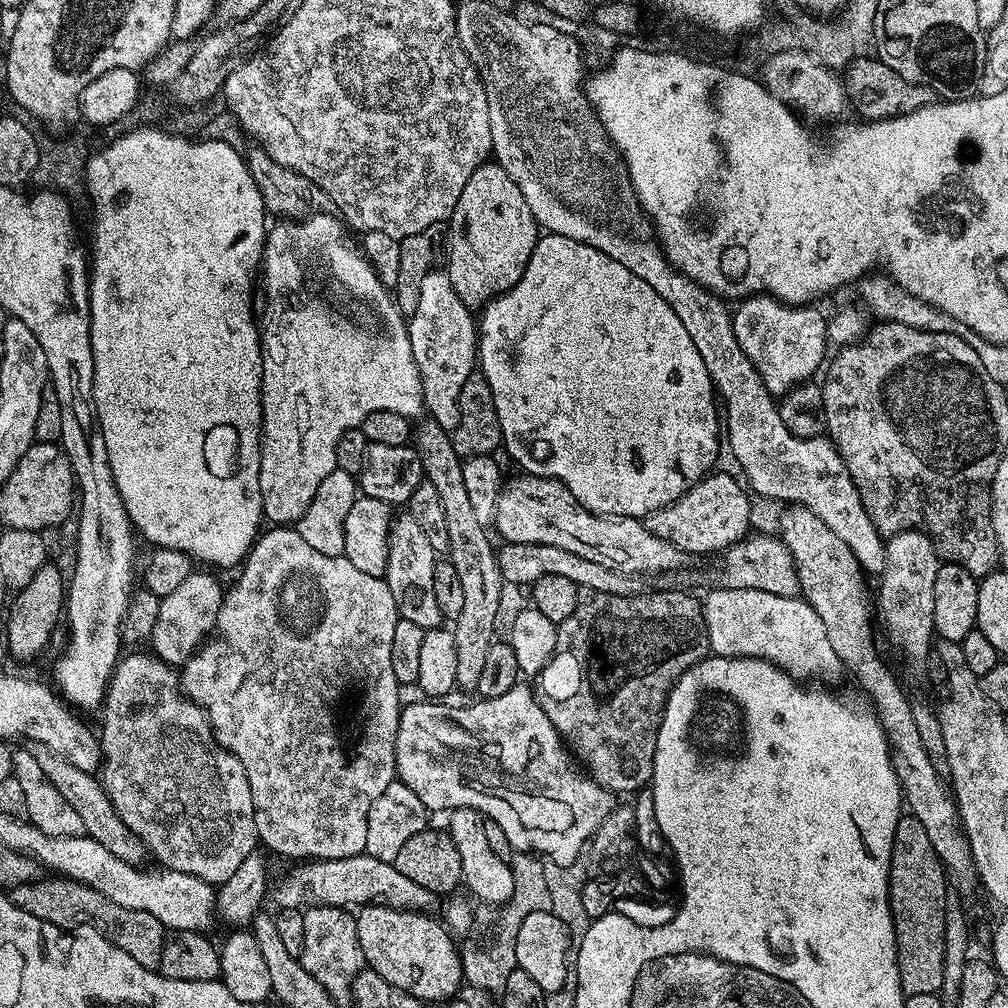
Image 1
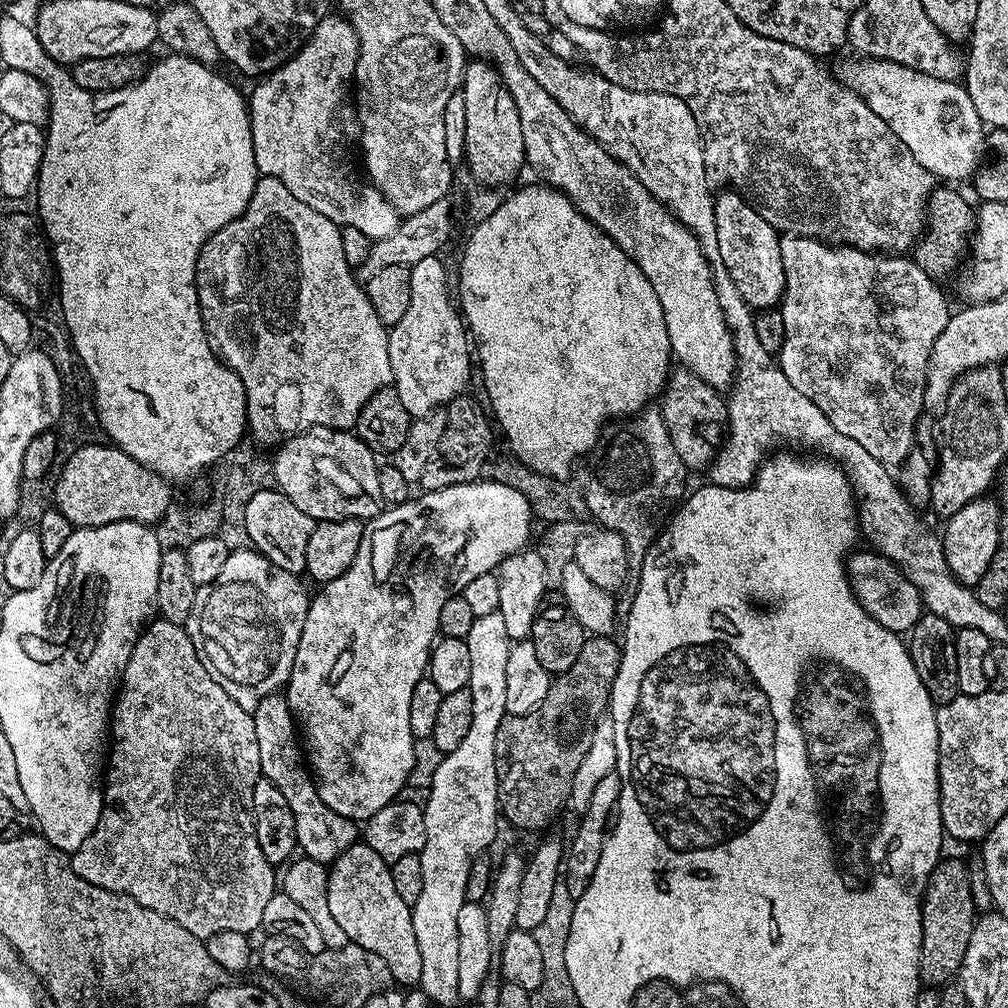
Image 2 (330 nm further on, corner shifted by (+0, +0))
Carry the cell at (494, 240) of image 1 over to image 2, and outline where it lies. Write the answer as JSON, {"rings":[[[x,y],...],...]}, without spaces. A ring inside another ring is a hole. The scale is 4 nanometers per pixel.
{"rings":[[[472,58],[464,65],[462,93],[466,104],[466,136],[464,159],[480,186],[505,186],[520,171],[525,171],[522,122],[506,90],[500,72],[487,60]]]}

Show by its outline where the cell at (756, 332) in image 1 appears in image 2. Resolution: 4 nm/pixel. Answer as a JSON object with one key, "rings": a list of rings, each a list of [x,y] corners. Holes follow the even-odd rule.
{"rings":[[[724,190],[724,192],[715,197],[716,202],[716,233],[718,234],[718,254],[722,254],[722,267],[730,274],[730,278],[734,282],[734,286],[738,286],[738,294],[742,294],[742,298],[752,310],[763,310],[765,308],[776,308],[780,301],[784,299],[784,287],[786,286],[786,270],[782,266],[782,250],[780,249],[781,233],[776,231],[774,226],[770,226],[770,222],[766,222],[766,218],[762,218],[762,214],[758,214],[758,210],[754,210],[752,205],[740,195],[739,192]]]}

